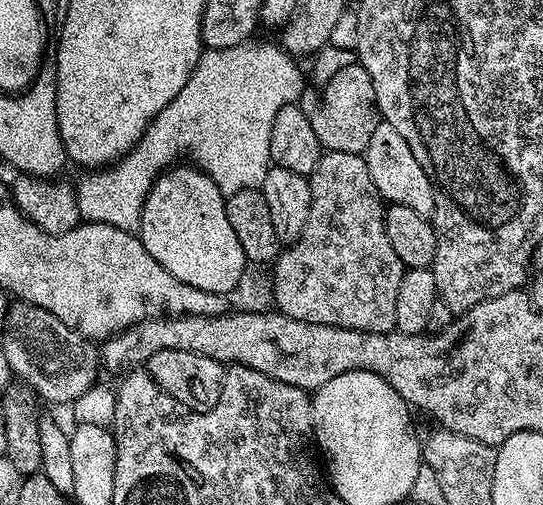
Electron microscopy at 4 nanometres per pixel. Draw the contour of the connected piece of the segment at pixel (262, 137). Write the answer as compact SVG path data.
M248 41L233 45L233 49L207 49L200 55L189 81L181 93L157 113L154 121L145 129L137 145L118 163L106 168L95 169L75 187L78 199L79 218L88 223L113 225L132 233L138 232L143 206L152 185L168 167L178 164L182 155L188 155L190 162L204 171L221 189L226 197L241 189L262 188L267 168L271 163L269 137L273 137L273 120L280 109L290 103L298 104L305 90L303 71L296 60L283 50L278 42L255 43Z

